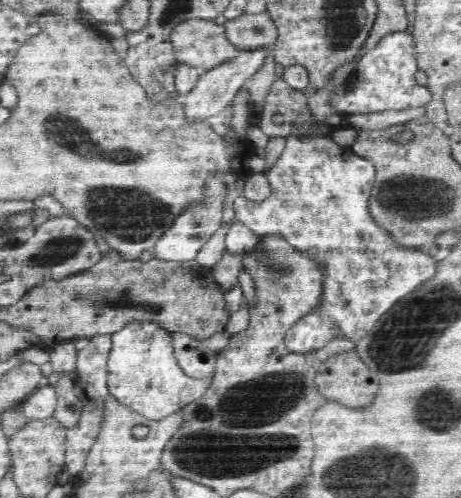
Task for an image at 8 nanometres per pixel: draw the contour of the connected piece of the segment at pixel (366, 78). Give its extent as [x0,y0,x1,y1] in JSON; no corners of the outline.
[327,31,432,115]

